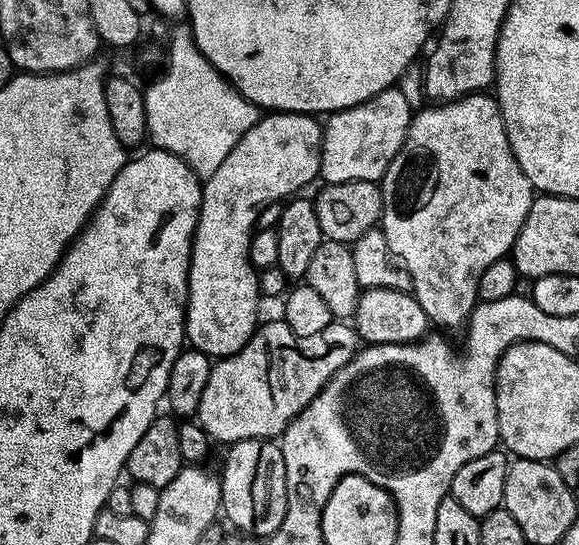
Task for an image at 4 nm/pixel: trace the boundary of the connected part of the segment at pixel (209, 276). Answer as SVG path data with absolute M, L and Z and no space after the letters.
M268 112L260 117L258 124L254 124L254 128L250 128L250 132L246 132L246 136L242 136L242 140L238 140L238 144L234 144L230 156L226 156L222 160L222 165L214 171L214 176L203 179L202 189L200 191L200 215L196 221L196 230L192 233L192 255L190 256L190 264L188 265L188 308L184 311L184 333L187 341L190 343L191 349L201 350L203 354L207 354L213 360L221 358L229 358L232 354L239 352L256 333L258 329L258 321L256 322L256 313L260 310L260 300L262 301L262 293L260 290L260 277L255 266L248 256L250 248L250 240L256 230L256 221L262 212L262 208L266 208L272 202L283 203L285 200L291 199L293 196L299 195L303 186L308 186L312 181L317 181L320 172L320 157L324 151L324 127L313 115L310 114L286 114L283 112Z

